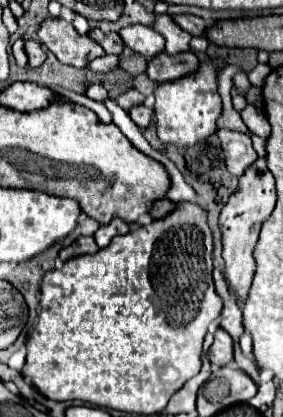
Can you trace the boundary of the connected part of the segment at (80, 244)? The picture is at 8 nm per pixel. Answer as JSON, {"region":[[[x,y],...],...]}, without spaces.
{"region":[[[78,237],[72,245],[60,249],[60,259],[62,261],[68,261],[72,257],[78,257],[78,255],[84,255],[84,253],[96,253],[100,247],[96,245],[94,237]]]}

